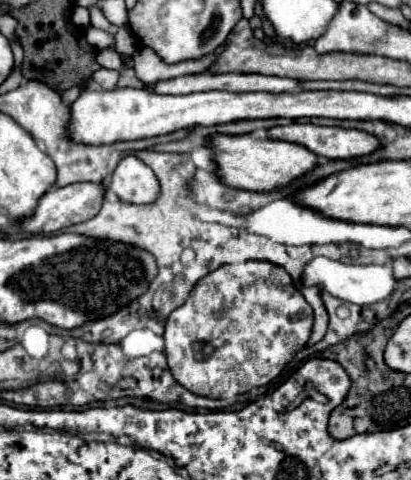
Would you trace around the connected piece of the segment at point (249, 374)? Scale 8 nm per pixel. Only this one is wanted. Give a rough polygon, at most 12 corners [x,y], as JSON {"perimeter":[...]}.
{"perimeter":[[222,265],[166,321],[188,391],[270,383],[314,311],[286,269]]}

